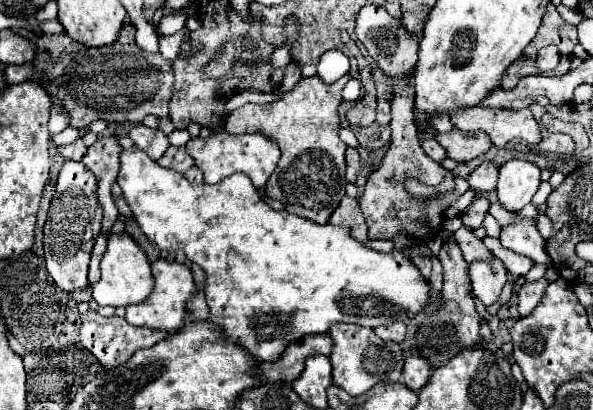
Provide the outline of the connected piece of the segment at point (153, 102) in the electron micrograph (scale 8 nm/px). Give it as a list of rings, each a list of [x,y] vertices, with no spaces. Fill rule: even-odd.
[[[126,23],[118,33],[118,39],[100,49],[84,47],[68,35],[42,35],[36,39],[36,47],[36,69],[42,75],[42,79],[36,81],[54,83],[54,95],[72,115],[72,127],[82,129],[98,119],[110,123],[142,123],[150,113],[156,117],[168,117],[168,101],[174,85],[172,61],[138,49],[132,25]]]

